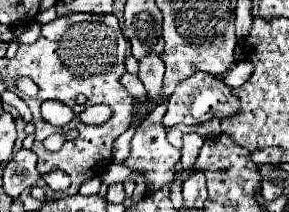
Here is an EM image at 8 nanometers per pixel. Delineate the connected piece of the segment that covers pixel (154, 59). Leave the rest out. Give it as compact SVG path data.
M148 54L146 58L140 60L138 78L146 86L146 92L150 94L150 98L154 98L156 104L168 104L168 98L162 94L162 74L164 66L158 56Z

